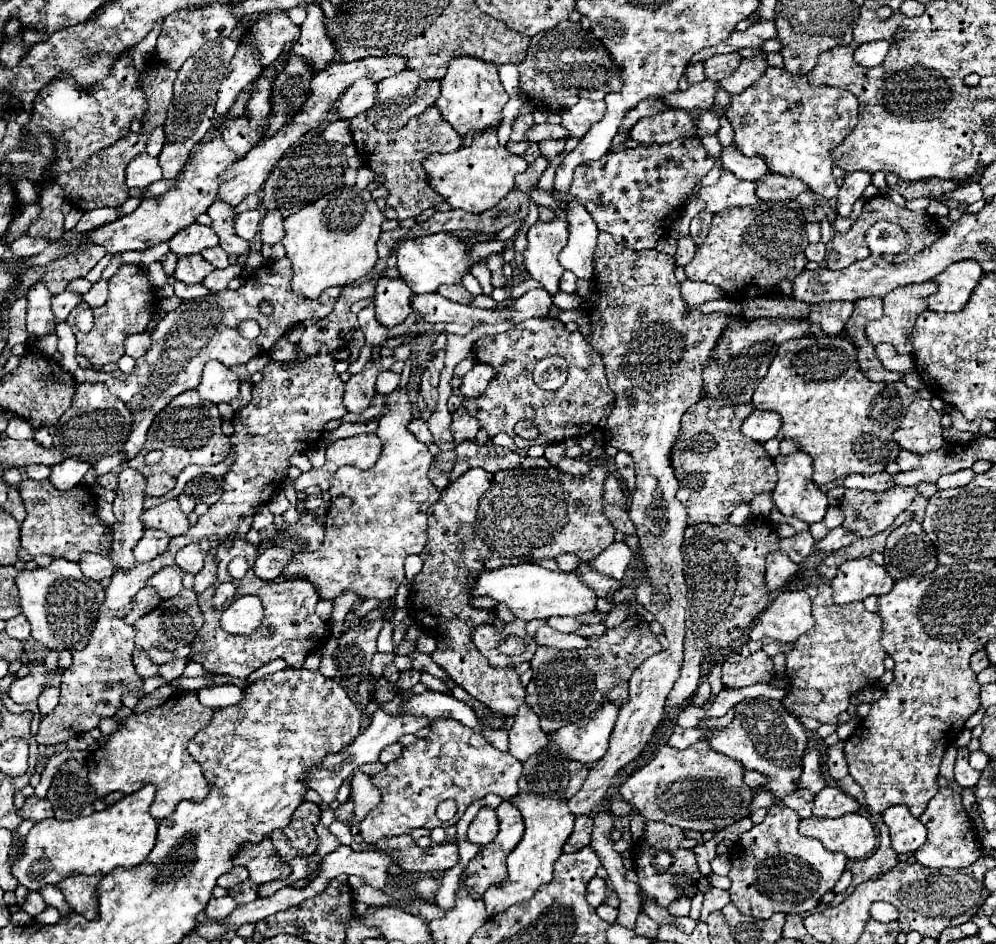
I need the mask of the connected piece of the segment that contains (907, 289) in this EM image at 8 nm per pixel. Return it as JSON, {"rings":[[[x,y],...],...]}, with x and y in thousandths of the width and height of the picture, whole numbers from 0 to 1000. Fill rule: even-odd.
{"rings":[[[932,297],[926,301],[916,301],[916,303],[902,303],[900,307],[896,307],[894,311],[888,314],[888,333],[882,339],[876,339],[869,343],[869,358],[876,364],[884,364],[884,362],[892,362],[898,367],[898,371],[902,375],[914,375],[916,373],[916,362],[914,362],[914,354],[918,347],[918,341],[922,337],[924,331],[928,331],[932,324],[928,320],[930,314],[936,314],[940,309],[940,299]]]}

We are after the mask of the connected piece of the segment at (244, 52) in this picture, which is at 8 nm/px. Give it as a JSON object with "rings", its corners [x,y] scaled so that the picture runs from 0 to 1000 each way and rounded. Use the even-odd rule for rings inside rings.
{"rings":[[[241,47],[239,55],[233,61],[229,76],[221,89],[215,123],[219,123],[219,125],[225,123],[233,114],[233,110],[235,110],[237,102],[243,97],[243,93],[247,89],[251,89],[253,85],[257,85],[261,78],[263,78],[263,72],[261,72],[261,68],[257,68],[257,59],[253,59],[253,55],[249,55],[249,51],[245,51],[245,47]]]}

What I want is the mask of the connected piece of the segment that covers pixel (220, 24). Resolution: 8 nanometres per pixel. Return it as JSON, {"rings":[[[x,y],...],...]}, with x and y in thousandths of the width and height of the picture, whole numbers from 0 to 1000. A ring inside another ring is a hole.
{"rings":[[[213,4],[213,8],[201,8],[201,13],[181,13],[181,17],[171,17],[163,25],[163,34],[159,38],[159,61],[171,74],[181,74],[183,68],[197,57],[197,53],[209,42],[217,42],[223,38],[231,38],[231,34],[241,25],[239,19],[233,17],[231,4]]]}

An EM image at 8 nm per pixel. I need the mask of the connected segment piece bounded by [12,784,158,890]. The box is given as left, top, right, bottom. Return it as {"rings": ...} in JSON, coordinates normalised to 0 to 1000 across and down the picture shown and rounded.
{"rings":[[[147,831],[139,839],[124,843],[102,860],[94,860],[70,871],[44,869],[34,873],[26,886],[26,905],[12,917],[12,926],[28,943],[38,943],[40,936],[58,936],[72,926],[102,926],[108,928],[116,919],[135,919],[141,915],[157,892],[159,869],[151,864],[157,833]]]}

